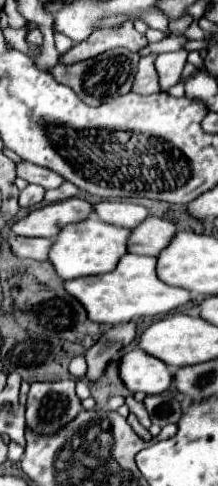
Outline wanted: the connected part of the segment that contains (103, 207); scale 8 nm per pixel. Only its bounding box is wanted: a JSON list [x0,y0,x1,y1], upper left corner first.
[95,202,149,222]

